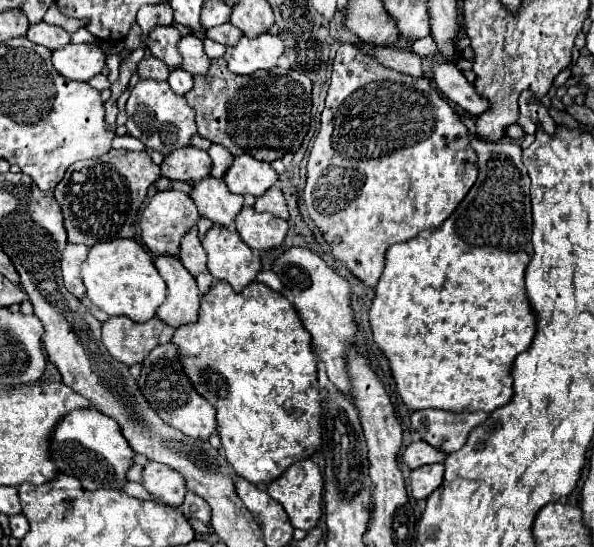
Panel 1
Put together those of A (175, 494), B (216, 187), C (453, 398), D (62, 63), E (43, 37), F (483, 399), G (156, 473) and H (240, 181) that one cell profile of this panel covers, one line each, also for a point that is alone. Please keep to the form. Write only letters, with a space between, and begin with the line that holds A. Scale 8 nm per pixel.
A G
B
C F
D
E
H

